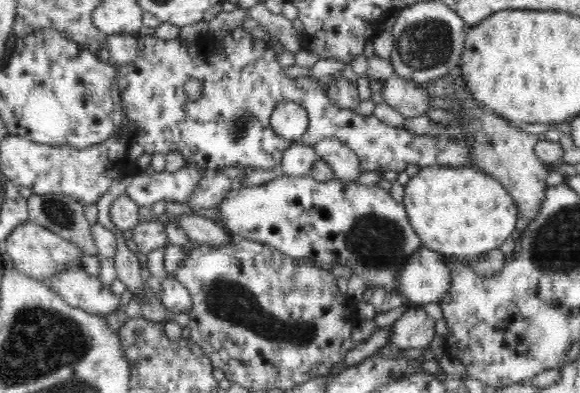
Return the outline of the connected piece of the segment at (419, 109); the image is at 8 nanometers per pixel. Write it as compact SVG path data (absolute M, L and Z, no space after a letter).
M393 75L382 81L381 95L387 105L396 109L405 118L426 115L427 107L435 104L426 88L415 82Z

